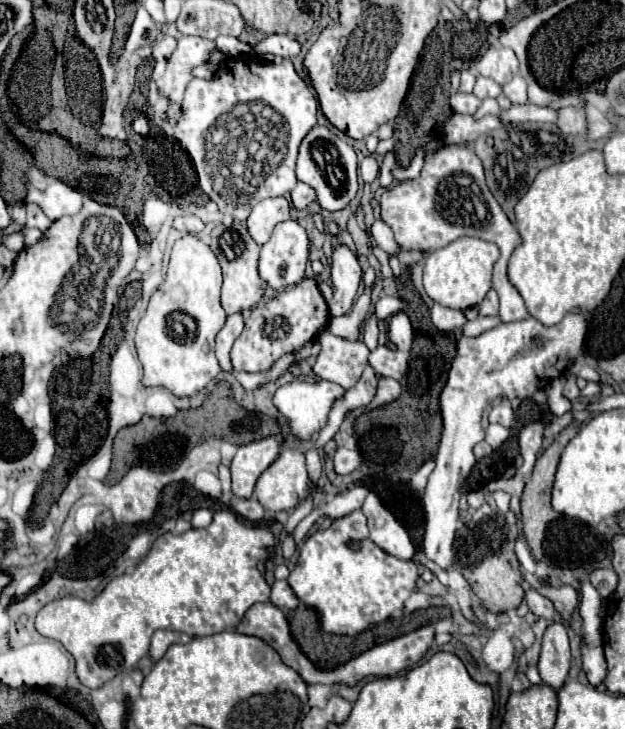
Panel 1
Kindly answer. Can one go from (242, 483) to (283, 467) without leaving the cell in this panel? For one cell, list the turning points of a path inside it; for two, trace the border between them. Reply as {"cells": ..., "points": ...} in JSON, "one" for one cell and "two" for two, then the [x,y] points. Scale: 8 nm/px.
{"cells":"two","points":[[254,496],[254,488],[257,484],[257,479],[259,479],[259,477],[279,458],[281,451],[285,447]]}

